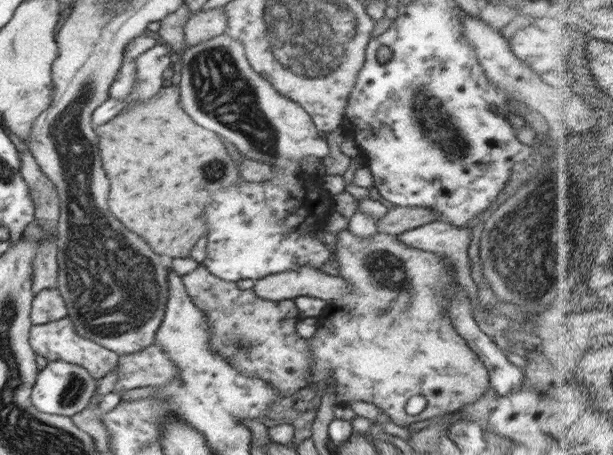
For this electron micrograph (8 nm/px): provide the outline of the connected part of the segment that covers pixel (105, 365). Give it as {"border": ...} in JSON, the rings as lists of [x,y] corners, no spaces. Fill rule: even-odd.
{"border":[[[68,317],[43,325],[33,325],[29,332],[29,343],[36,355],[48,361],[64,361],[79,365],[87,369],[96,379],[101,379],[112,372],[118,363],[118,354],[95,343],[81,332],[77,332]]]}

